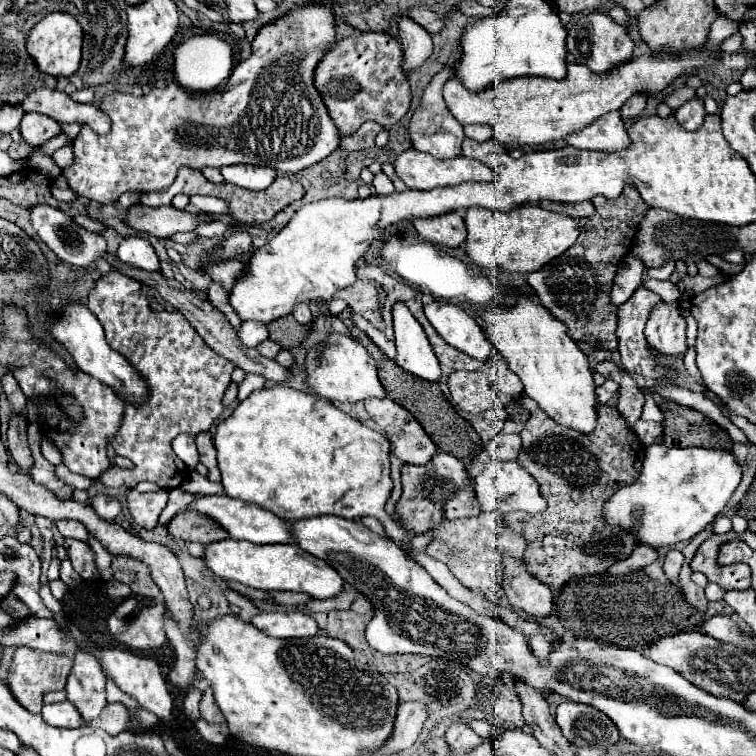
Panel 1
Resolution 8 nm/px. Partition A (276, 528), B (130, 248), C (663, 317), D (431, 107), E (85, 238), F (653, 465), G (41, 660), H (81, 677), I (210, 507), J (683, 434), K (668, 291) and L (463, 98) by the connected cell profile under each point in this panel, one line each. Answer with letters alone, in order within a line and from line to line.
A I
B
C
D
E
F
G
H
J
K
L

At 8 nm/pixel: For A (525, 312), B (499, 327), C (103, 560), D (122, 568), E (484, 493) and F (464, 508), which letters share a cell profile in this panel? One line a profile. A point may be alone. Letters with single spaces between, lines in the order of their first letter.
A B
C
D
E
F

